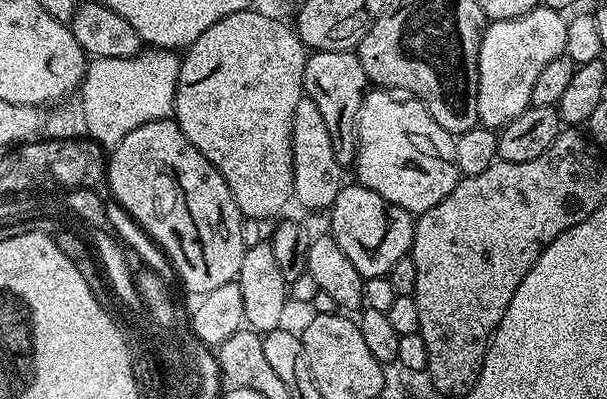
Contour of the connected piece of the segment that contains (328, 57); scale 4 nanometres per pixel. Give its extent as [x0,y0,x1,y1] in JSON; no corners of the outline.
[304,49,368,163]

